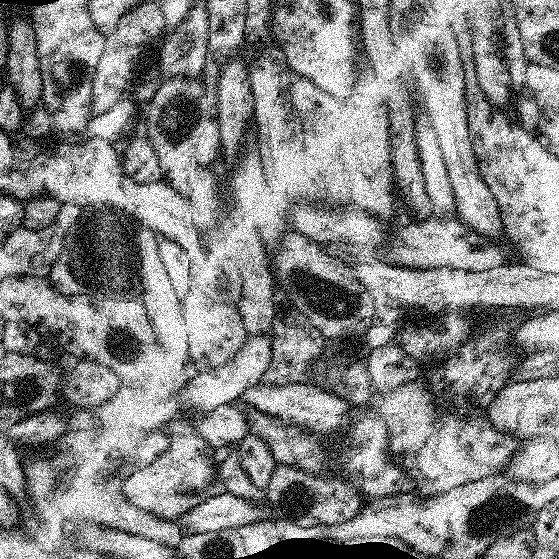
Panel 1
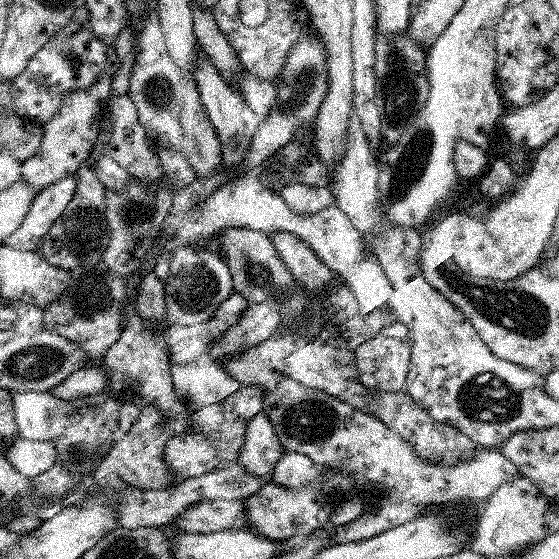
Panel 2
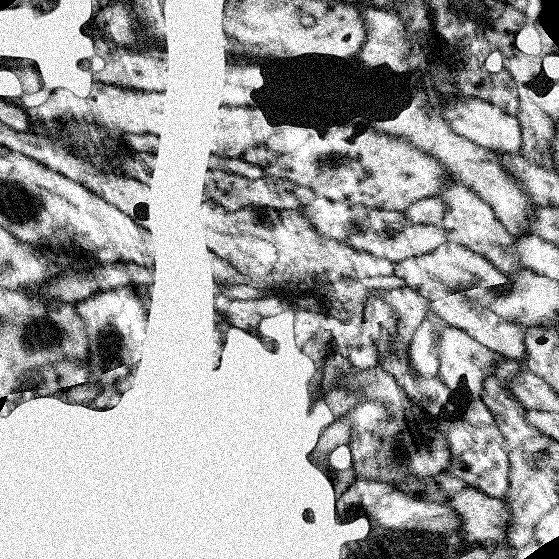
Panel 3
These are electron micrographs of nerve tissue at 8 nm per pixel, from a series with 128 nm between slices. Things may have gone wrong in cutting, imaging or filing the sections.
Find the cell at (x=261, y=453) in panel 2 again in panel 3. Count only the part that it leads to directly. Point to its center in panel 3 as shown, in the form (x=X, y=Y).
(x=386, y=232)

